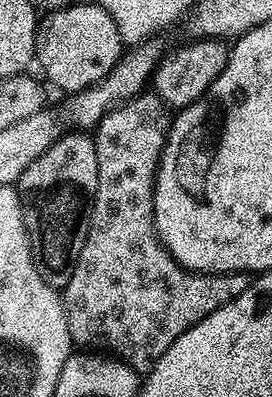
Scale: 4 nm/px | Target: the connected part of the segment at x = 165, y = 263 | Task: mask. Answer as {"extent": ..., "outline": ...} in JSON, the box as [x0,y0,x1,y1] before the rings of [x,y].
{"extent":[62,91,250,371],"outline":[[[145,91],[128,101],[115,105],[94,126],[94,140],[98,151],[98,191],[92,204],[92,218],[74,275],[62,291],[64,314],[68,330],[77,346],[103,351],[137,371],[147,371],[194,323],[206,319],[210,311],[218,311],[230,299],[242,295],[250,283],[247,273],[192,273],[184,269],[168,254],[156,233],[156,219],[152,215],[152,192],[156,186],[156,171],[164,143],[172,125],[169,106],[155,92]]]}

